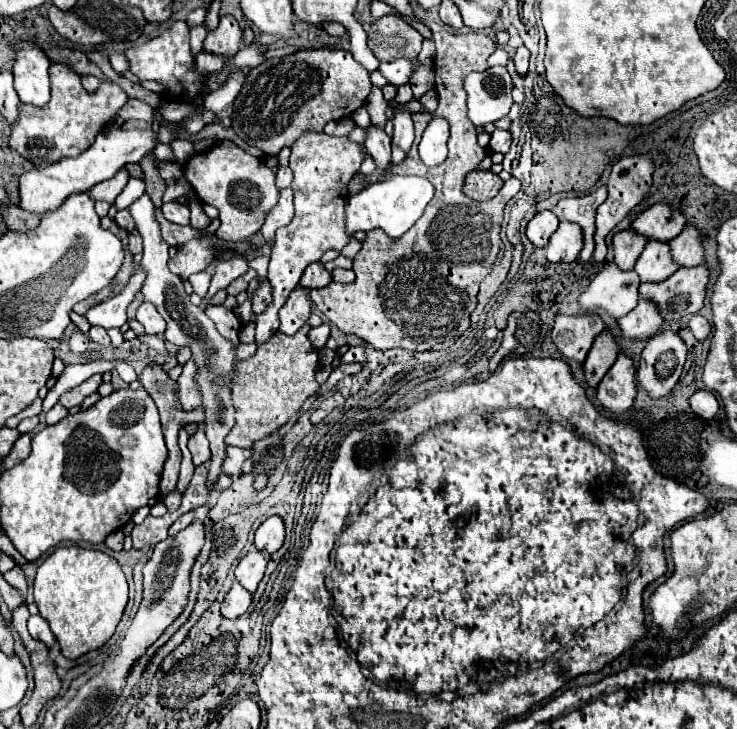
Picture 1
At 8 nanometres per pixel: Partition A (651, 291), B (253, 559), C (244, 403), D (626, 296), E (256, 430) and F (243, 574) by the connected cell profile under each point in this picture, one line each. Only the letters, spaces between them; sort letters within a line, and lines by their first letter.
A
B F
C E
D

